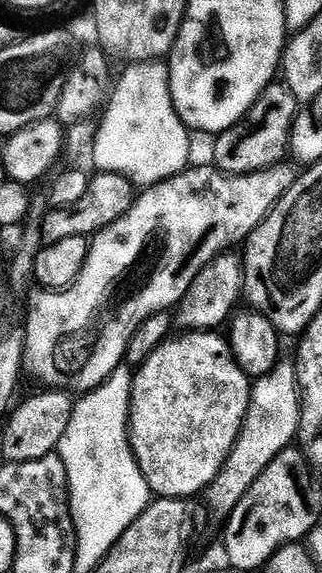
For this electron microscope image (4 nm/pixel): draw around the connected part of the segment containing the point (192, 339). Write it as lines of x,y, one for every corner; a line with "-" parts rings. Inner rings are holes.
215,331
184,333
184,337
175,335
158,345
153,355
138,366
131,383
131,449
156,498
191,499
194,493
202,494
233,451
250,405
252,382
235,362
228,338
218,337

